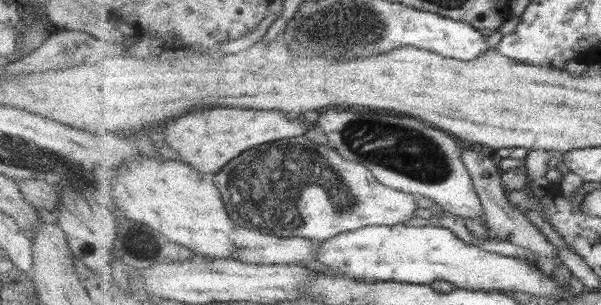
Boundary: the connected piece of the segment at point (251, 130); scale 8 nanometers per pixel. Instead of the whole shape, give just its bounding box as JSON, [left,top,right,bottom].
[165,109,307,175]

